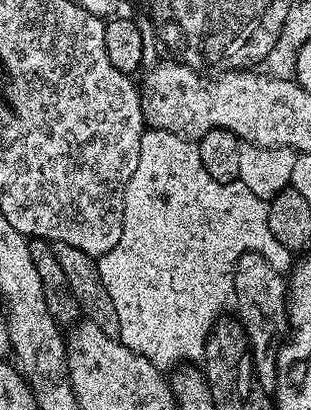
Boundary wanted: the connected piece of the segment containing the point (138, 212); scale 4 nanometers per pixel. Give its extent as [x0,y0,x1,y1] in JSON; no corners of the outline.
[97,129,292,372]

